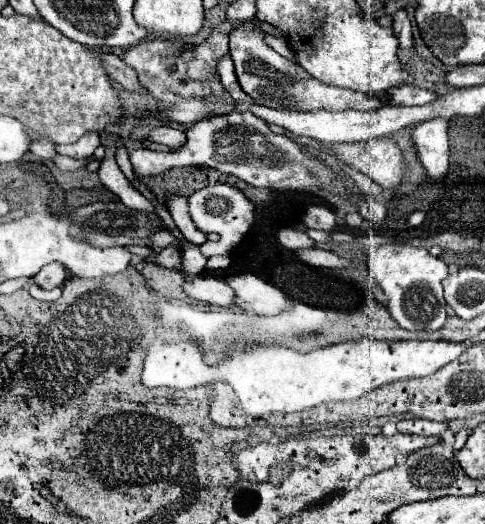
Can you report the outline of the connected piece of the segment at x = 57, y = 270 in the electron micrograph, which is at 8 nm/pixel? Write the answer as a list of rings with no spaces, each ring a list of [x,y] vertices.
[[[53,262],[53,264],[47,264],[37,276],[35,276],[35,282],[43,288],[43,290],[53,290],[57,286],[61,286],[65,280],[67,280],[67,268],[59,262]]]

